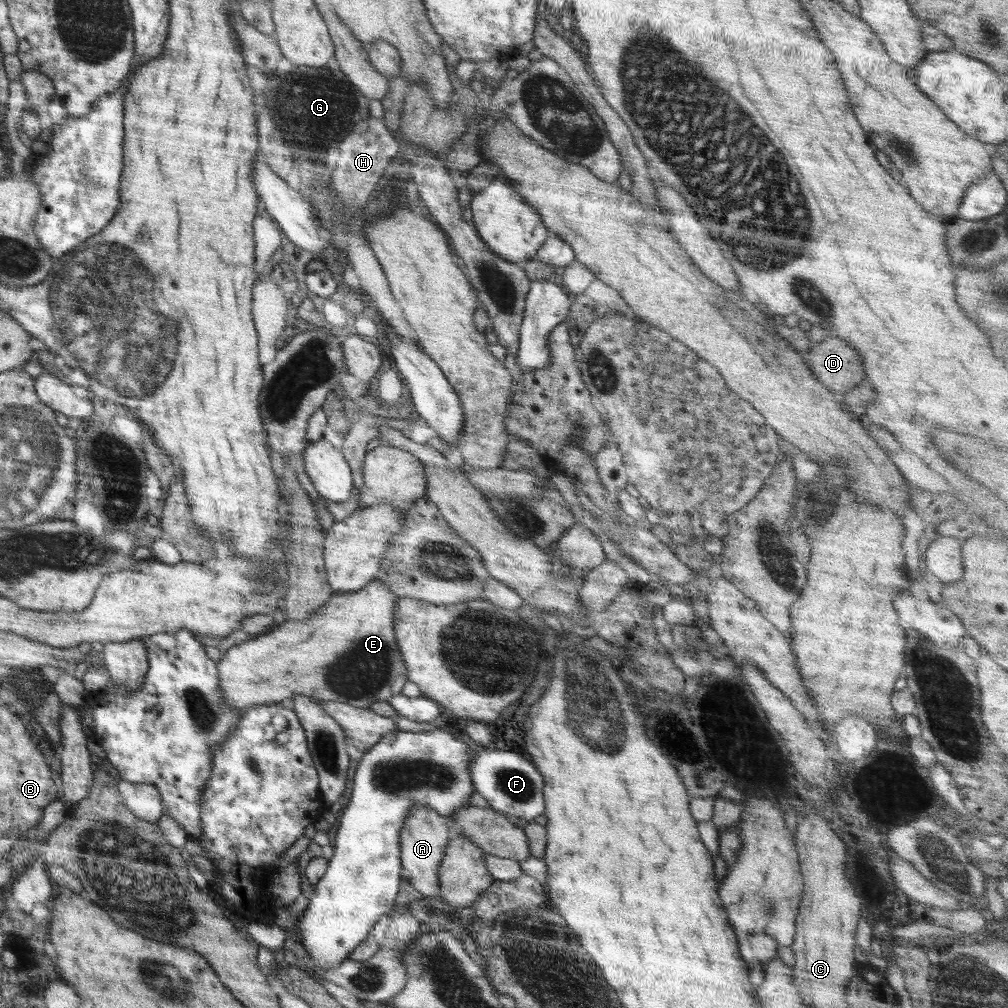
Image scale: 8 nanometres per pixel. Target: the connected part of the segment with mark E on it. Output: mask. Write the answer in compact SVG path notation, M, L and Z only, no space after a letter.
M375 579L357 592L333 592L329 600L309 618L284 621L264 635L223 651L216 668L224 701L241 713L267 703L287 703L296 694L316 700L343 702L358 708L369 708L376 702L388 701L401 693L408 680L394 633L398 600L399 597L389 586Z

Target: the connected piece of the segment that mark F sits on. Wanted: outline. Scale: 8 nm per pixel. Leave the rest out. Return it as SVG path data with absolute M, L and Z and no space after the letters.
M492 747L478 748L477 752L472 752L470 777L472 777L473 790L483 796L495 812L504 814L504 816L520 823L534 823L534 818L544 813L544 790L546 788L544 777L527 755Z

